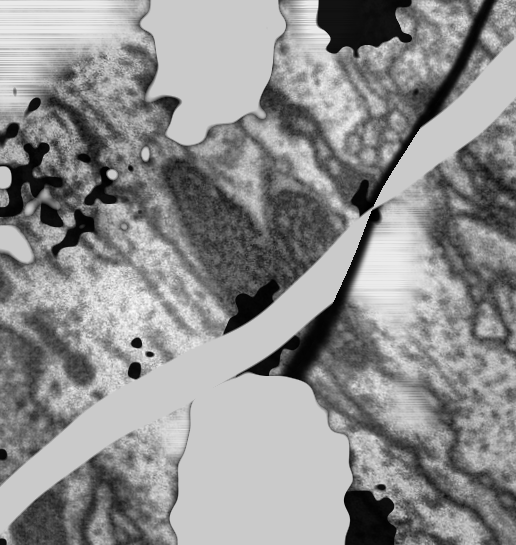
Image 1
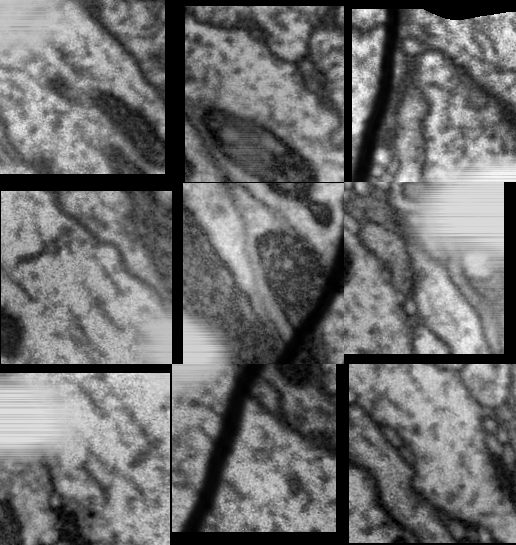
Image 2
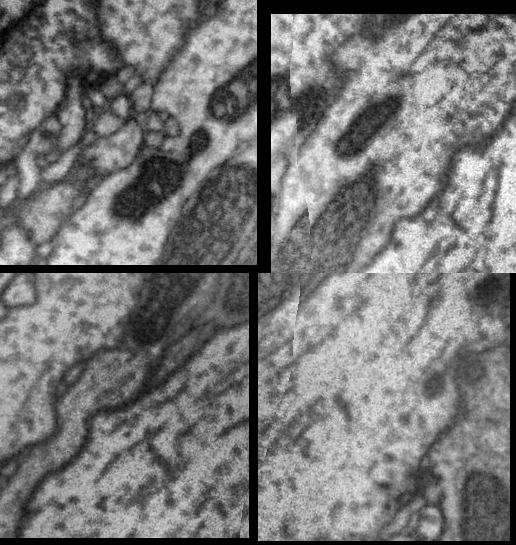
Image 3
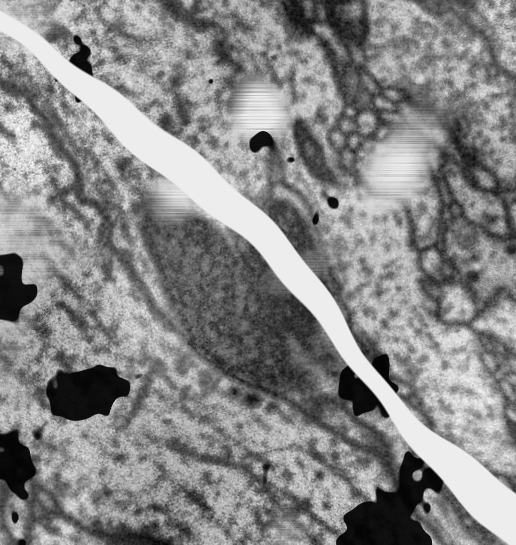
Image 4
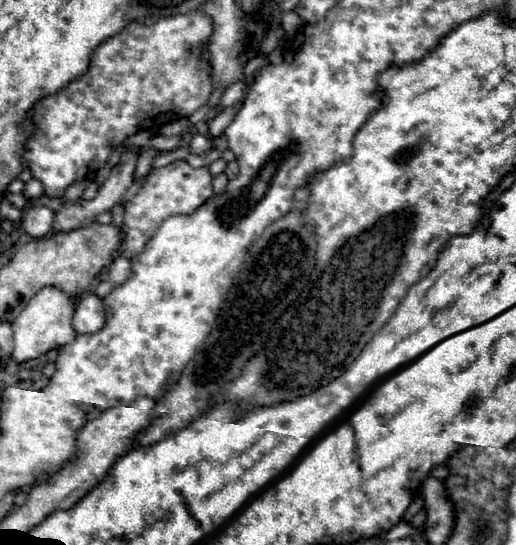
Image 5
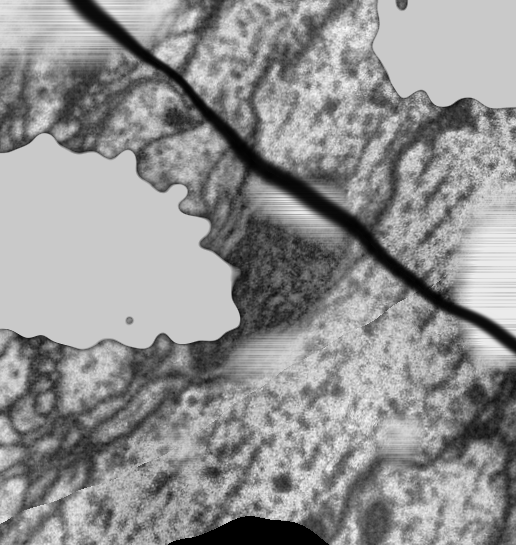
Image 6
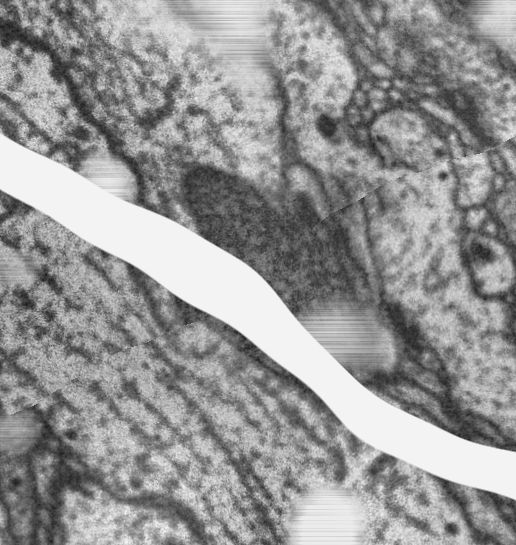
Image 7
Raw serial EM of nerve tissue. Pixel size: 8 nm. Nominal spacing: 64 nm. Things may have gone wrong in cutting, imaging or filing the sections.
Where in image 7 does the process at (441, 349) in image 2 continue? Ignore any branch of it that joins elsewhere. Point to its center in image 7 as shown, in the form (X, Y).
(494, 269)

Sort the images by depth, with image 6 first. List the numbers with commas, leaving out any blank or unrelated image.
6, 7, 4, 5, 1, 3, 2

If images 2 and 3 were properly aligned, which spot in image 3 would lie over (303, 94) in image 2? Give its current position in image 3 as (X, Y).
(226, 18)

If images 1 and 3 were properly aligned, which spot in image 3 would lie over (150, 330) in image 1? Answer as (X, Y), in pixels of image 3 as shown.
(362, 345)

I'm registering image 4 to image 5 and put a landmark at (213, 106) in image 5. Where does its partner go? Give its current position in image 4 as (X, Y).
(364, 81)

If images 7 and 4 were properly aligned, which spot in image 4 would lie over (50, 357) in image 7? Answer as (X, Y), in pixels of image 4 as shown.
(42, 365)

